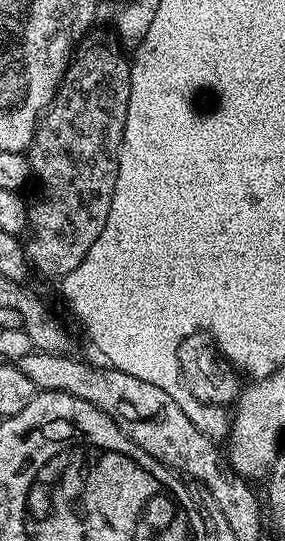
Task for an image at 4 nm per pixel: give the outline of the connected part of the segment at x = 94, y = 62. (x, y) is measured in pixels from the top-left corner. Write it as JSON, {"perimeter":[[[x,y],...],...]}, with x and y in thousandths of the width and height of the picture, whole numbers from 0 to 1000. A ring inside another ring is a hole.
{"perimeter":[[[319,78],[267,91],[165,201],[123,231],[123,250],[95,268],[88,290],[119,335],[137,335],[137,368],[95,383],[88,464],[98,486],[165,514],[218,518],[284,488],[326,447],[368,421],[396,377],[404,335],[418,316],[418,277],[432,266],[439,214],[453,200],[460,116],[425,107],[389,85]]]}

